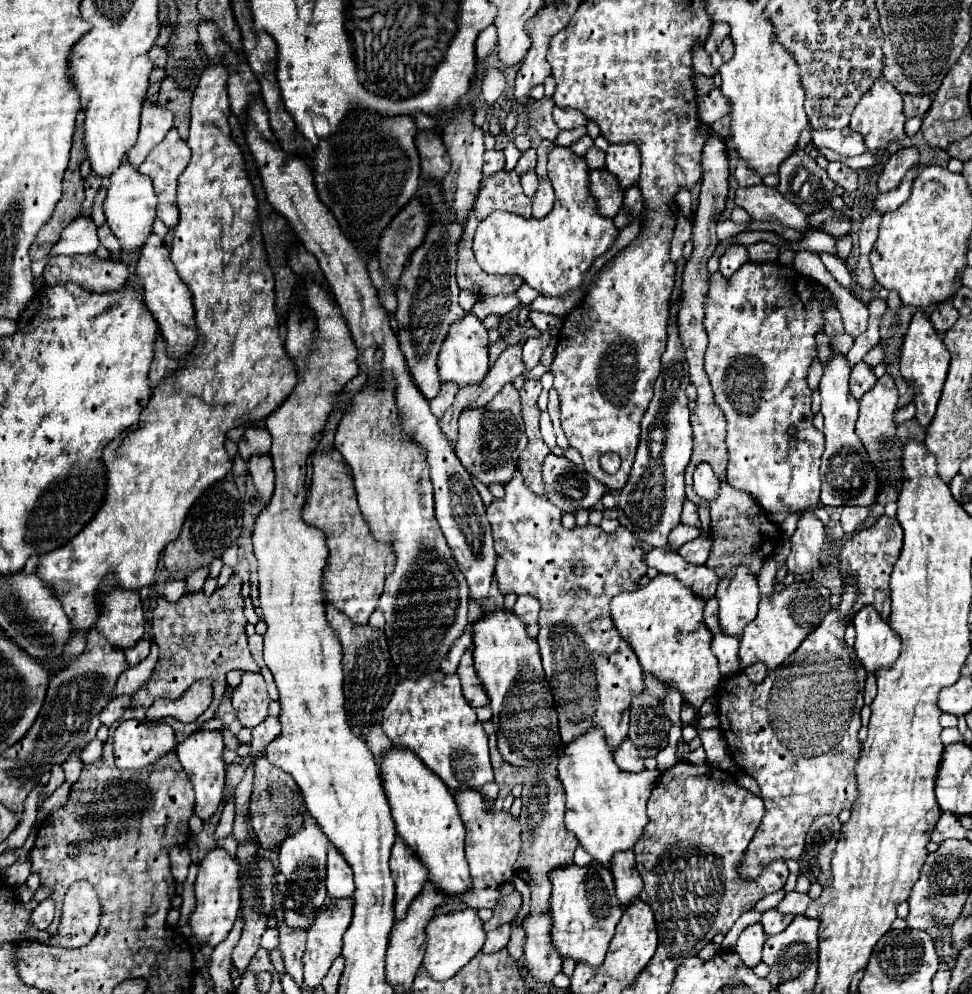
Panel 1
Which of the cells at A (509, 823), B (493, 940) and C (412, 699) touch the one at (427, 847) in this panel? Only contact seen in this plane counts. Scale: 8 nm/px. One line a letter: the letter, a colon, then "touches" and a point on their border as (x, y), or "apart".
A: touches (464, 844)
B: apart
C: touches (426, 766)

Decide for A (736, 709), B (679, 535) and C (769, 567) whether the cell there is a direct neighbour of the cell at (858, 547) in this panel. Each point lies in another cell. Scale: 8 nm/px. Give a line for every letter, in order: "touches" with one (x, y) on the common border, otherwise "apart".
A: touches (855, 598)
B: apart
C: apart

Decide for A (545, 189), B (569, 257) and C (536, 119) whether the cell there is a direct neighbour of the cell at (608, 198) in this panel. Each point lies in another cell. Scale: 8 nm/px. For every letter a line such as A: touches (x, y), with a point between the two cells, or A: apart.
A: apart
B: touches (594, 199)
C: apart

